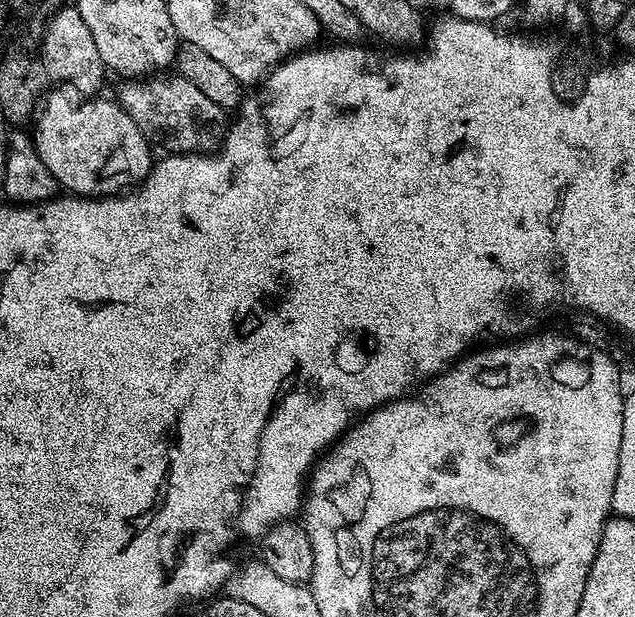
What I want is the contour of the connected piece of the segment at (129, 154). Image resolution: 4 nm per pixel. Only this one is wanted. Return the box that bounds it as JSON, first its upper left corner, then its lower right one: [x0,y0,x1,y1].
[31,88,155,197]

